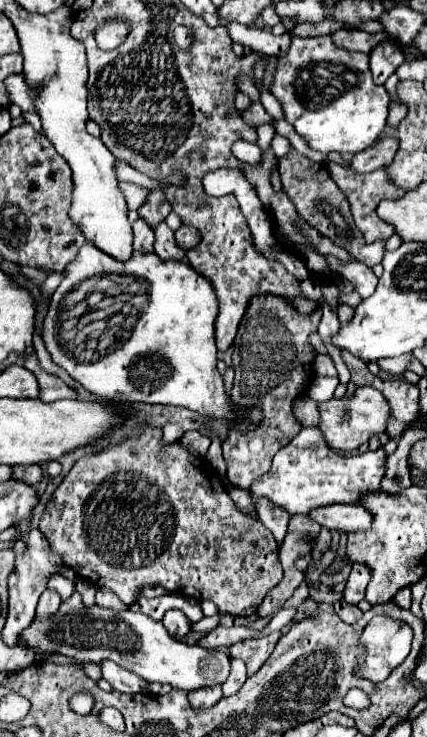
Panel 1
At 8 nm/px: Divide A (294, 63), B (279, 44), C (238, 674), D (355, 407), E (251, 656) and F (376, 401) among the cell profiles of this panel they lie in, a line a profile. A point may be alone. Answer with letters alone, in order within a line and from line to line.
A
B
C
D F
E

